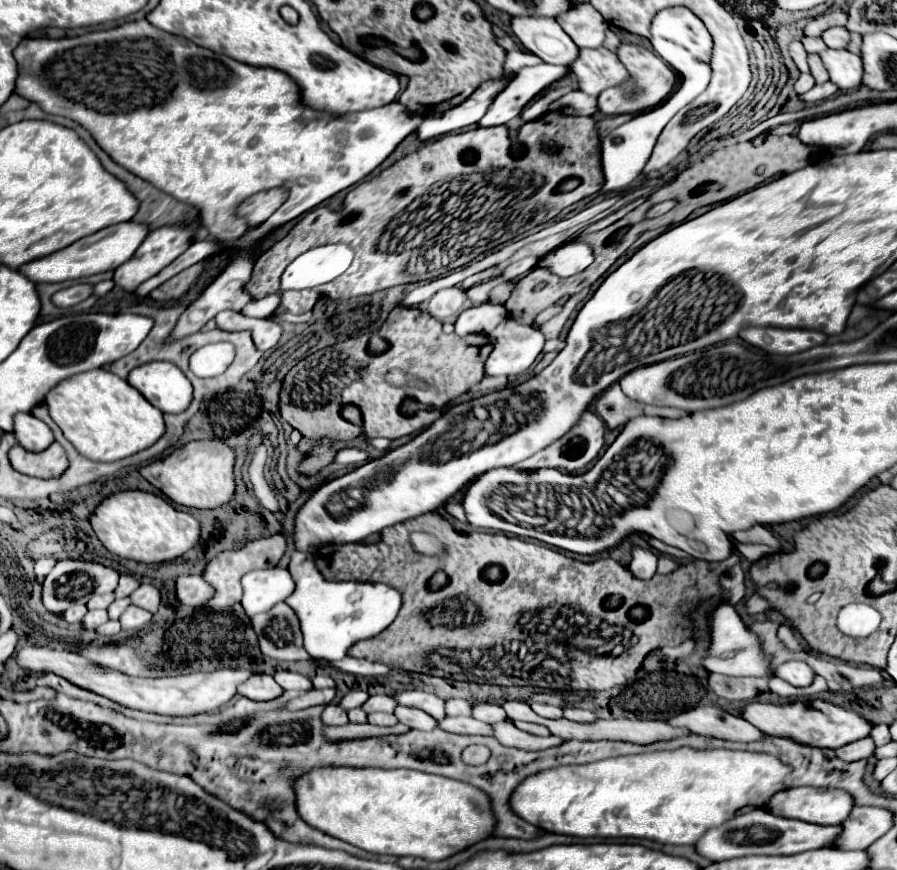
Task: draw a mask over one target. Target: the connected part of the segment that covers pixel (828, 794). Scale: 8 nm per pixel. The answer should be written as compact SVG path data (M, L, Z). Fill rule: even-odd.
M789 788L769 802L767 810L783 818L795 818L811 824L841 824L855 808L855 800L845 790L827 788Z

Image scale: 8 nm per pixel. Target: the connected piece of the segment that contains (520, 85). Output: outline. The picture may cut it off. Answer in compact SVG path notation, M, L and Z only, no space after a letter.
M531 66L523 68L509 86L497 96L497 102L489 108L489 114L481 118L479 126L499 126L507 124L511 118L519 116L523 108L555 80L565 76L565 66Z

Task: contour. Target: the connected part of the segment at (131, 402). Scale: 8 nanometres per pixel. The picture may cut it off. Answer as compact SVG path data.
M103 368L63 380L47 394L45 404L49 416L75 450L95 462L115 462L133 456L151 448L165 434L163 412L151 406L129 382Z

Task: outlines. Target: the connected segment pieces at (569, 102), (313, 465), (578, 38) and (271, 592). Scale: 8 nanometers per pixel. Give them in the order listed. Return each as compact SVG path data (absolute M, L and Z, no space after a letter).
M573 90L559 100L555 100L549 110L563 110L565 114L583 114L583 116L593 116L597 108L597 100L581 90Z
M317 446L317 448L313 448L311 452L309 452L309 456L301 462L301 472L305 472L305 474L315 474L315 472L319 472L321 468L325 468L327 464L331 464L333 462L333 458L335 458L335 448L331 448L331 446Z
M579 4L567 14L559 16L557 22L571 36L579 48L599 48L605 40L605 30L609 24L591 4Z
M287 568L253 570L243 576L241 606L249 618L271 610L277 602L283 602L295 588Z

